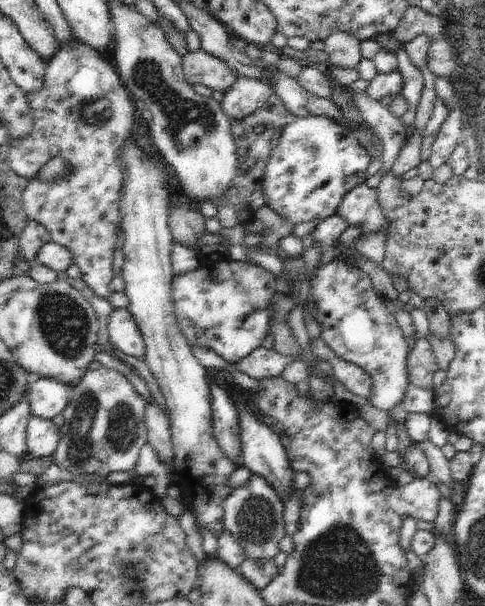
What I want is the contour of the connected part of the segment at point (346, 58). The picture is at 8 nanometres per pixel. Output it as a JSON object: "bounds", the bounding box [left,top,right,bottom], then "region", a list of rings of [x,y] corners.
{"bounds":[322,30,362,70],"region":[[[334,30],[328,38],[324,38],[322,50],[328,56],[326,70],[338,68],[338,66],[340,68],[356,68],[356,64],[362,60],[360,40],[342,30]]]}

